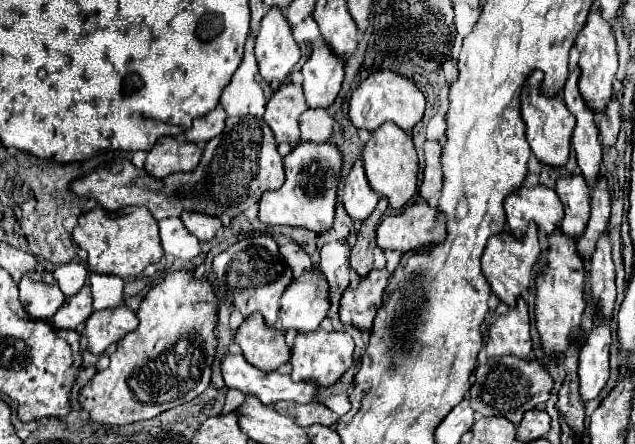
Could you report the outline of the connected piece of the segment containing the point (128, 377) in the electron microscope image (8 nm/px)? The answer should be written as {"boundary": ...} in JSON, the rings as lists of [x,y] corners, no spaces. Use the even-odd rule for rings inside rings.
{"boundary":[[[183,270],[167,274],[165,280],[149,290],[141,300],[137,316],[127,306],[93,312],[81,332],[81,338],[87,340],[87,350],[101,356],[111,344],[119,342],[117,350],[109,356],[109,368],[97,372],[79,392],[79,404],[89,414],[89,420],[125,426],[155,418],[169,408],[197,398],[211,380],[211,362],[217,346],[213,334],[217,306],[219,300],[211,284],[195,280],[193,272]]]}

